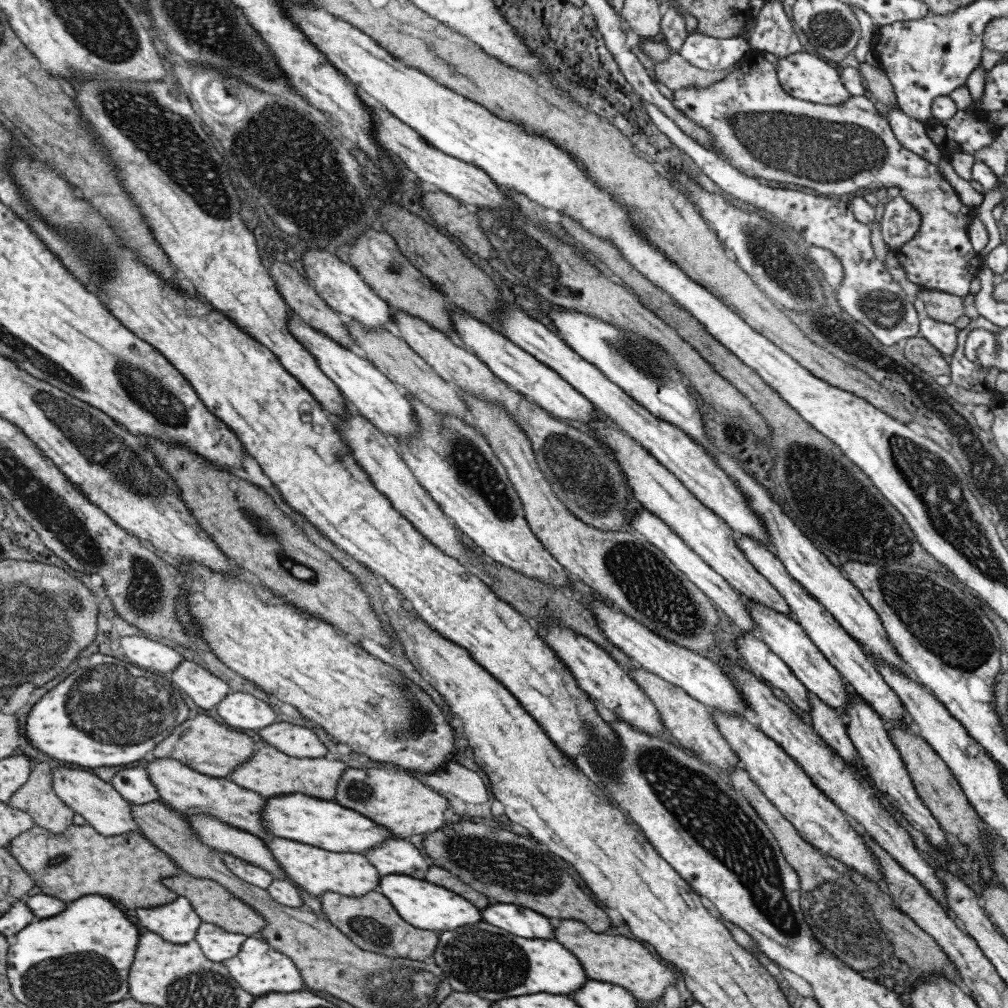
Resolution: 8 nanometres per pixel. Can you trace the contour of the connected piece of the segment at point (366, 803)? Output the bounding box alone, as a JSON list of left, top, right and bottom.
[333,764,450,839]

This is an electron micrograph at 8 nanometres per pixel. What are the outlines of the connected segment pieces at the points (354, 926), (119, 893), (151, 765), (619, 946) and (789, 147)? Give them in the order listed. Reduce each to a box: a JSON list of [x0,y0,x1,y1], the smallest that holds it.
[[319,890,437,961],[9,824,181,908],[141,758,269,840],[555,920,677,1001],[671,54,981,296]]

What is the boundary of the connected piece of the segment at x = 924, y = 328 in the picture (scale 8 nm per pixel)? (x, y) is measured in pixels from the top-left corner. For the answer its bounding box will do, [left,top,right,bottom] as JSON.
[918,317,957,362]

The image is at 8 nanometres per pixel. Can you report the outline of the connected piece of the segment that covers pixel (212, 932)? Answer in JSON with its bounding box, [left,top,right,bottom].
[194,921,245,963]

